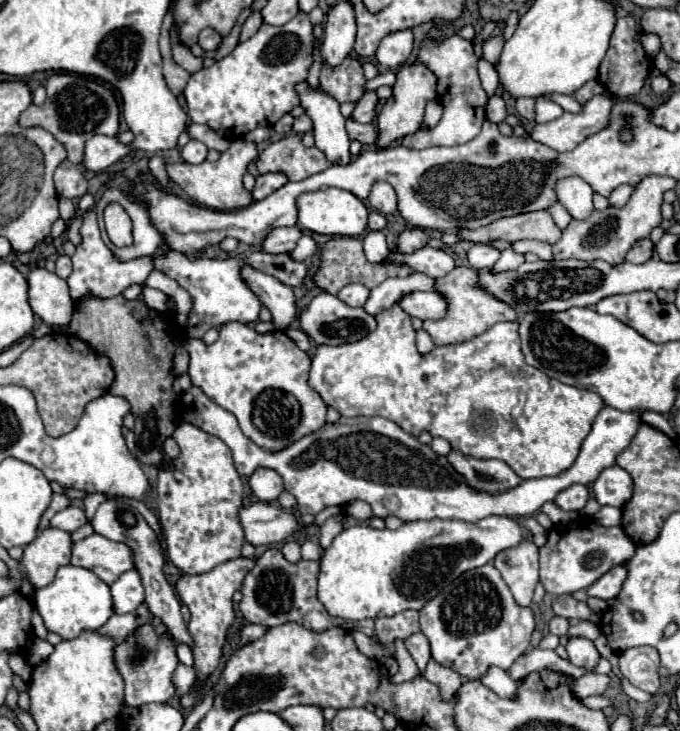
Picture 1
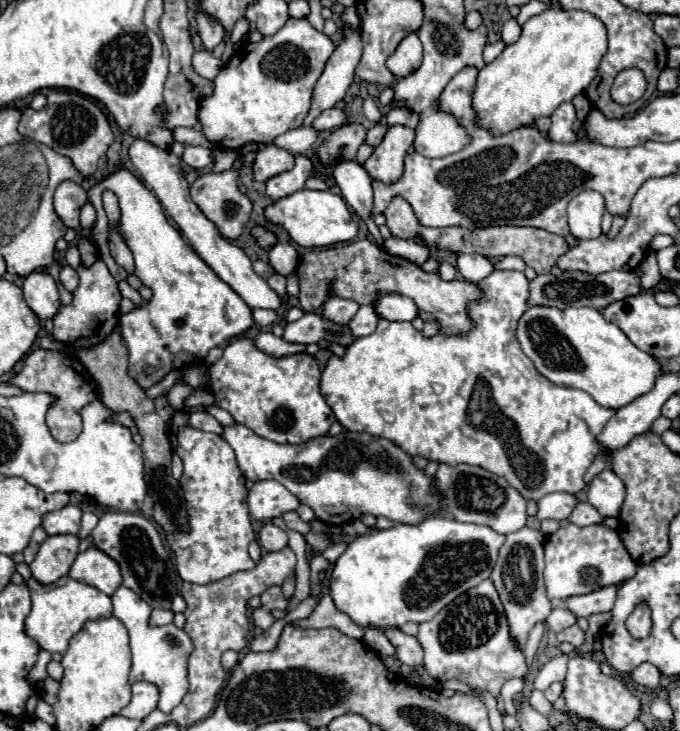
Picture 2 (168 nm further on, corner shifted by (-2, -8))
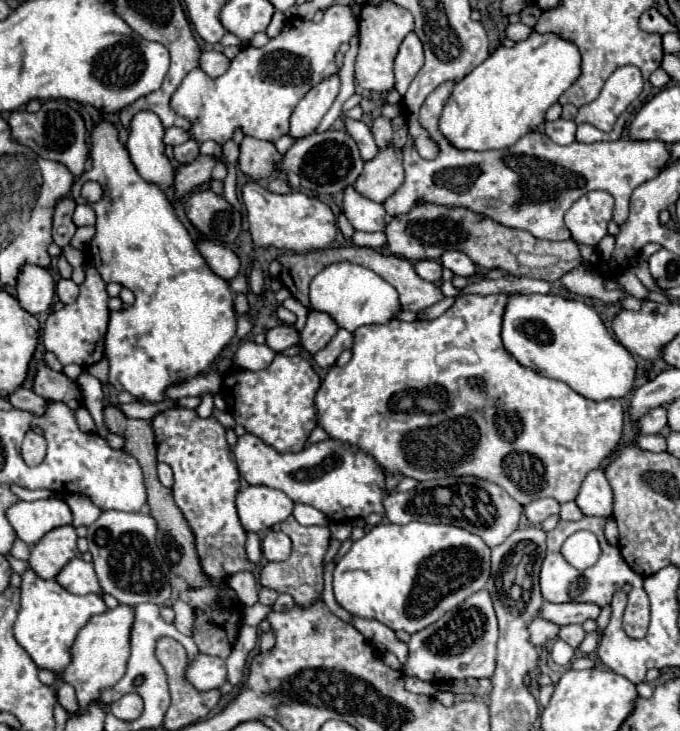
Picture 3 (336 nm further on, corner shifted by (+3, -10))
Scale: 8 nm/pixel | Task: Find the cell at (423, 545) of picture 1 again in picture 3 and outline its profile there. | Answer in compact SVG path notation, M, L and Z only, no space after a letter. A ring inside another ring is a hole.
M411 522L411 524L405 524L405 526L399 526L399 524L377 524L375 528L371 528L363 538L359 538L357 542L353 542L351 550L339 560L339 564L335 566L333 570L333 590L335 590L335 598L337 602L347 610L351 612L353 616L357 618L369 618L369 620L377 620L381 624L385 624L387 628L391 630L405 630L409 634L415 634L417 630L423 630L425 626L433 624L435 620L439 620L439 616L443 616L443 612L459 606L467 596L471 596L473 592L477 590L483 590L485 584L487 584L487 578L489 578L489 572L491 572L491 566L489 566L489 554L491 554L491 548L475 534L463 530L463 528L457 528L457 526L449 526L449 524L423 524L423 522Z

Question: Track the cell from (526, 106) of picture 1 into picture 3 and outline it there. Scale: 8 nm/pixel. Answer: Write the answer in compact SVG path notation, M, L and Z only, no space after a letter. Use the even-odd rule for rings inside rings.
M555 120L555 122L545 122L545 134L555 142L555 144L571 144L575 140L575 128L577 124L573 120Z

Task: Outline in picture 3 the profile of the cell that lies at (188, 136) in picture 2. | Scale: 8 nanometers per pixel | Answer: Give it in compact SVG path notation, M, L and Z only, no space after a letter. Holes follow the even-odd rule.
M167 128L165 130L165 136L163 136L163 142L169 144L169 146L177 146L177 144L183 144L191 138L191 134L187 130L181 130L181 128Z

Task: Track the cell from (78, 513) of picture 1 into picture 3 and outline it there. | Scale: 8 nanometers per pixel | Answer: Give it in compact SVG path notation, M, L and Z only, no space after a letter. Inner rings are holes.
M59 498L37 502L17 502L9 508L7 518L17 536L27 544L37 544L47 532L73 522L71 508Z

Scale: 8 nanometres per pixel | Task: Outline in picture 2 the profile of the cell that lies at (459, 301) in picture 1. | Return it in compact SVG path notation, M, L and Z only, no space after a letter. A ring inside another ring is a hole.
M358 240L340 244L334 248L312 250L300 256L298 268L300 282L300 306L304 312L318 312L324 300L328 298L328 288L334 282L336 290L340 290L340 298L356 300L358 304L374 302L378 294L398 292L412 298L418 306L418 316L422 320L436 318L446 334L464 334L470 330L472 322L468 318L468 302L480 298L480 290L474 282L468 280L452 280L444 282L438 274L428 274L420 266L410 260L388 254L382 246L370 240Z

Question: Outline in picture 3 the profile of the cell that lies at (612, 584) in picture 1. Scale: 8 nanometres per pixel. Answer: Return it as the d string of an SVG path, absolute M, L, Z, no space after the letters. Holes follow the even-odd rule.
M543 602L541 616L559 626L567 626L567 624L583 624L589 618L595 620L599 612L601 608L593 602L565 602L565 604Z

